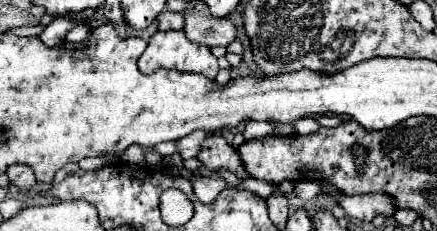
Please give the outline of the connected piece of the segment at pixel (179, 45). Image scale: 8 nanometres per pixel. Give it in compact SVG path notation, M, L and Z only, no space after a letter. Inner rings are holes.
M157 30L139 60L139 68L145 74L153 74L159 68L197 72L207 78L215 78L219 72L217 58L203 44L191 42L185 32Z

